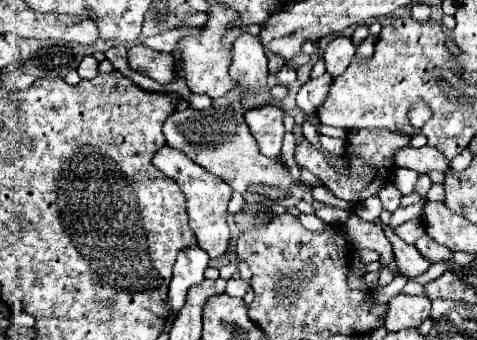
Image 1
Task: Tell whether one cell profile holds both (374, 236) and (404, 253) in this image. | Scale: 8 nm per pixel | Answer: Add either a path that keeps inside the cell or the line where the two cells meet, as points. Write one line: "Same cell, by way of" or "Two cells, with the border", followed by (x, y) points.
Two cells, with the border (385, 229), (385, 235), (388, 237), (390, 244), (392, 244), (393, 255), (396, 257), (399, 274)

